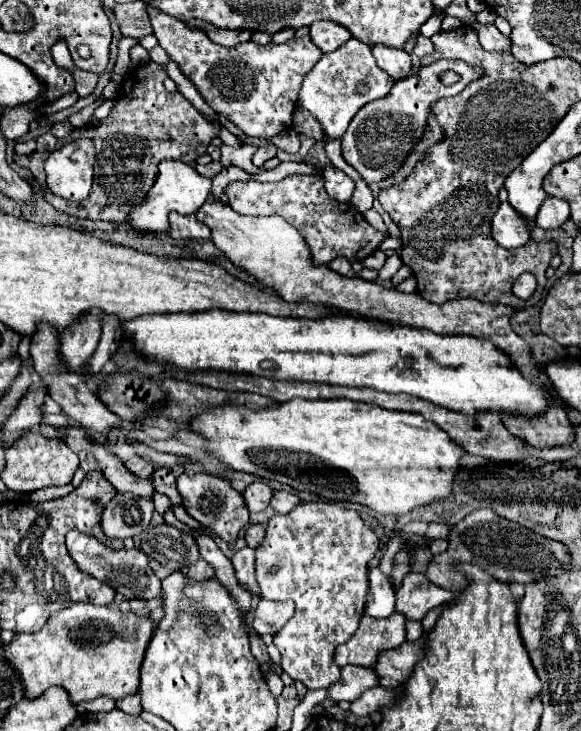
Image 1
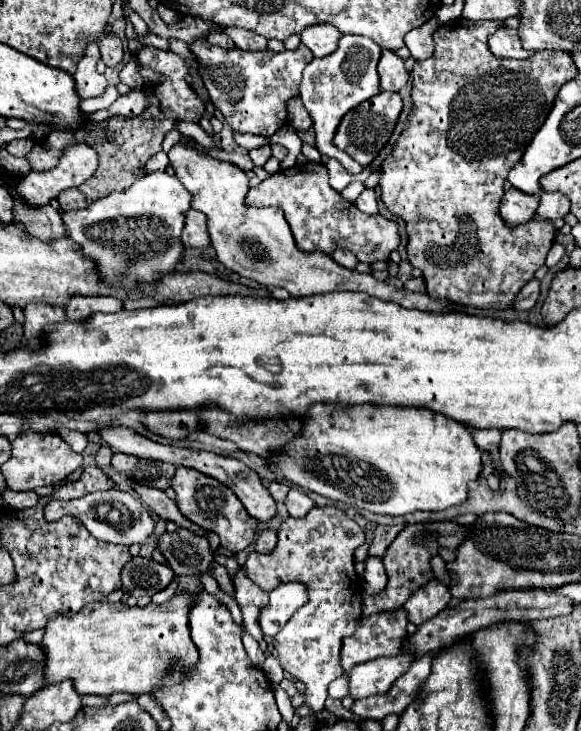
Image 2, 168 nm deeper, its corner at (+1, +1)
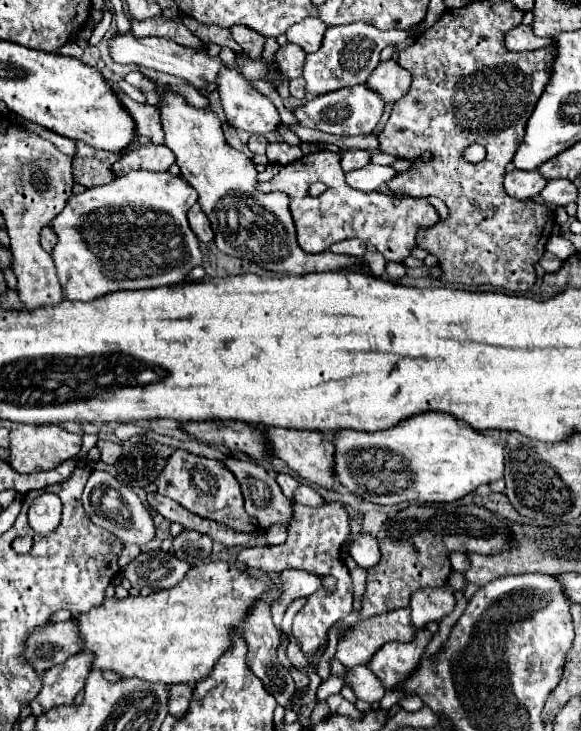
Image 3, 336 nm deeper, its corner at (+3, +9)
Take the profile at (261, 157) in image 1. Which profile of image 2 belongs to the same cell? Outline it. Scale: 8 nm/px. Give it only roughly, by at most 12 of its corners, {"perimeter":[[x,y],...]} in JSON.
{"perimeter":[[270,146],[254,148],[248,156],[256,166],[264,166],[272,156]]}

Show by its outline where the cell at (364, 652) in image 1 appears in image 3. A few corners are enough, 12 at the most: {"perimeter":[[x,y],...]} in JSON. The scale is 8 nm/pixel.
{"perimeter":[[408,608],[360,620],[336,660],[366,664],[386,642],[410,642]]}

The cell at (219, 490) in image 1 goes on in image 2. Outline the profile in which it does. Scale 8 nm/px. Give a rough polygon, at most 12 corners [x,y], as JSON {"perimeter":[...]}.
{"perimeter":[[178,468],[178,510],[220,536],[222,548],[252,544],[258,522],[230,488]]}

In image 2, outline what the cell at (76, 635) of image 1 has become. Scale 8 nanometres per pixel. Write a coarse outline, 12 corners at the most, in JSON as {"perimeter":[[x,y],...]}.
{"perimeter":[[92,602],[50,618],[46,686],[150,694],[198,664],[188,612]]}

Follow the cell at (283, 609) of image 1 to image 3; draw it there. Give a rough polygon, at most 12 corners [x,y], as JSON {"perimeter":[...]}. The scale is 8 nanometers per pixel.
{"perimeter":[[304,570],[280,572],[282,592],[270,604],[282,636],[286,608],[320,588],[320,578]]}

